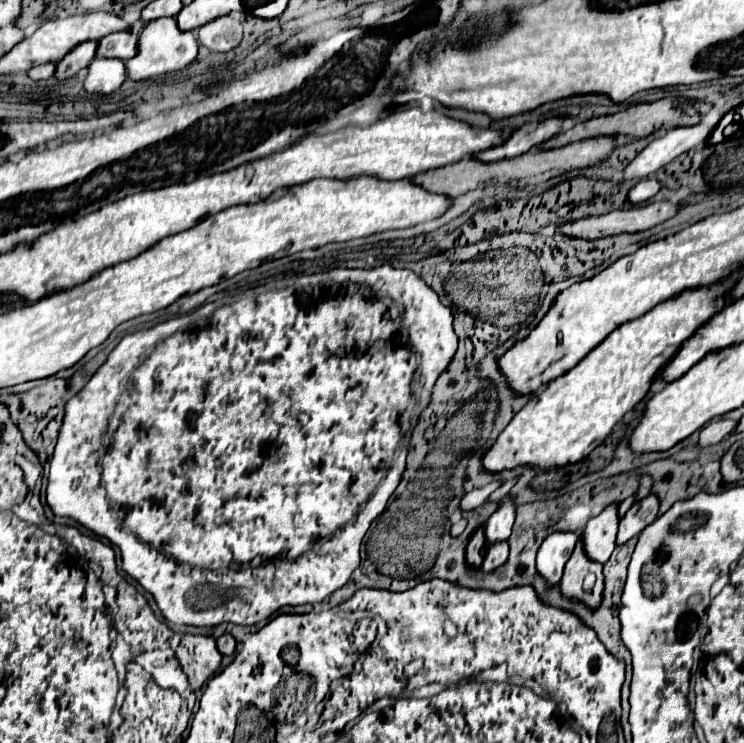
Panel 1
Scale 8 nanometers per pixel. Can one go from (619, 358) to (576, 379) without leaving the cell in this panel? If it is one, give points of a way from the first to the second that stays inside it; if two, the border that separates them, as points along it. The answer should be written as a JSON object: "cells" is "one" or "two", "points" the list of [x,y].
{"cells":"one","points":[[598,375]]}

